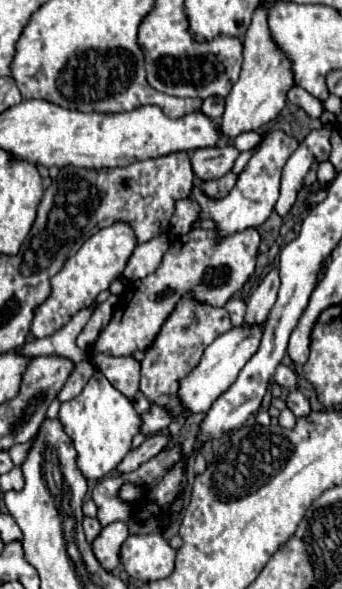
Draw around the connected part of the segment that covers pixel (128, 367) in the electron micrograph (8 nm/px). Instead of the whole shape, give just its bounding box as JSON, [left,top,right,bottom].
[92,352,140,398]

